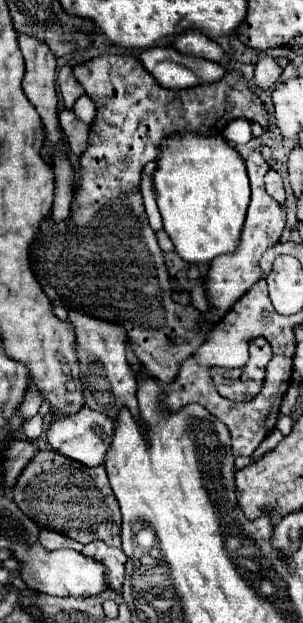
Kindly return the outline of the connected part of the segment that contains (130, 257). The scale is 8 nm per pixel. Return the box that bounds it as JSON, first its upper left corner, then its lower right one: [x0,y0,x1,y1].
[29,55,271,383]

